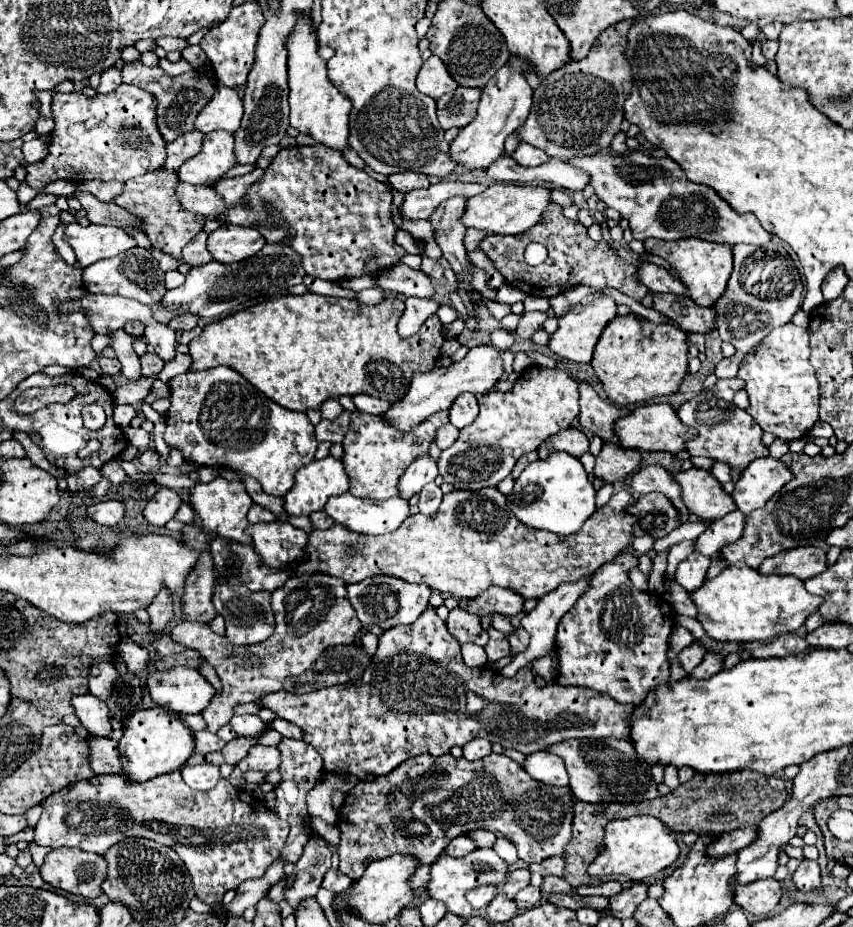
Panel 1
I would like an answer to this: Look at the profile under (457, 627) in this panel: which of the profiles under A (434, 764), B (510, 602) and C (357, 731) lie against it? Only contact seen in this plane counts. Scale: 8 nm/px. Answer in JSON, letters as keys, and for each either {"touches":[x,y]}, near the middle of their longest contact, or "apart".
{"A":"apart","B":{"touches":[468,612]},"C":{"touches":[451,633]}}

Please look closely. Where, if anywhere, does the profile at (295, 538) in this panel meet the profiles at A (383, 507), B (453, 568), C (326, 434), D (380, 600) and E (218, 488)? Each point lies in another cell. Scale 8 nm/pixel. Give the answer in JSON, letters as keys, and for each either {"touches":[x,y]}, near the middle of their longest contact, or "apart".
{"A":"apart","B":{"touches":[303,554]},"C":"apart","D":"apart","E":{"touches":[248,533]}}

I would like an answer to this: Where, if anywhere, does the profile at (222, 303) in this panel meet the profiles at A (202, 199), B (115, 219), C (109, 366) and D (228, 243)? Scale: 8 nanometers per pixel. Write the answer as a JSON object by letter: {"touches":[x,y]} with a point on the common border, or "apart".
{"A":"apart","B":"apart","C":"apart","D":{"touches":[240,260]}}

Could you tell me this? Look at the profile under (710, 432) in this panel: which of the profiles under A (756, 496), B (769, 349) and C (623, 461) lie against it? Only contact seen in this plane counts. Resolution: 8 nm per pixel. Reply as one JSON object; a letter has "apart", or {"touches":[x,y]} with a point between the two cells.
{"A":{"touches":[749,464]},"B":{"touches":[754,420]},"C":"apart"}

